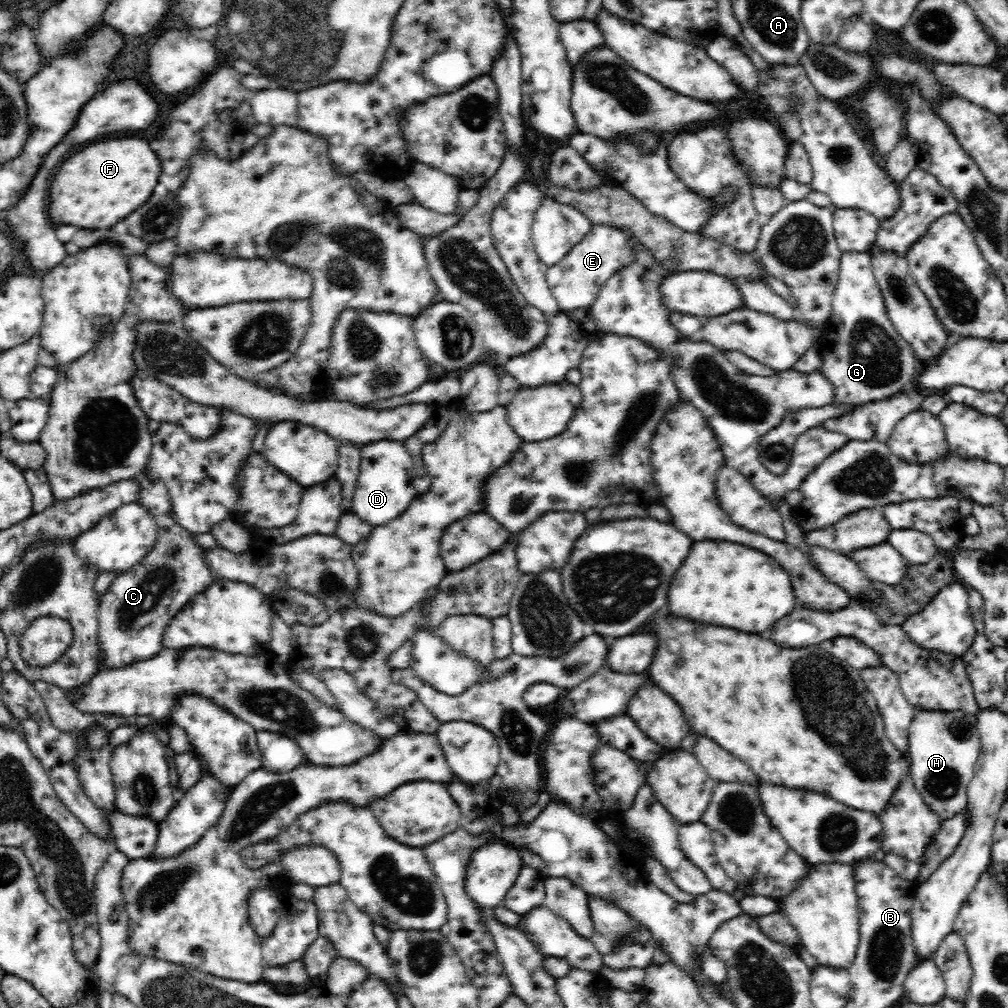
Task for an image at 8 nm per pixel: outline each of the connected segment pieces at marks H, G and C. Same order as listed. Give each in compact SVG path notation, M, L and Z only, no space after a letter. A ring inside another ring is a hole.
M917 711L909 726L910 774L916 790L921 794L928 808L944 820L952 820L956 814L963 812L967 805L967 788L974 778L974 768L981 755L982 741L980 731L976 727L977 715L954 711Z
M843 251L840 257L838 282L831 298L831 314L822 324L822 331L816 339L823 360L819 372L828 377L836 387L836 403L852 403L858 407L864 403L873 403L902 393L904 387L916 376L918 365L912 345L898 333L894 323L888 317L888 309L879 284L874 276L867 252Z
M140 478L143 490L138 503L146 505L154 513L160 525L160 538L146 559L120 572L106 592L100 594L97 645L101 656L100 670L104 671L122 670L124 666L154 658L164 648L162 638L169 620L195 594L216 581L204 563L206 549L196 545L193 534L173 521L166 489Z

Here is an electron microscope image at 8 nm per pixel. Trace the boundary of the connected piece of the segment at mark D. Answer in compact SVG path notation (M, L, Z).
M374 441L362 446L360 455L357 490L350 510L372 526L382 526L398 518L418 498L414 482L419 474L403 441Z

